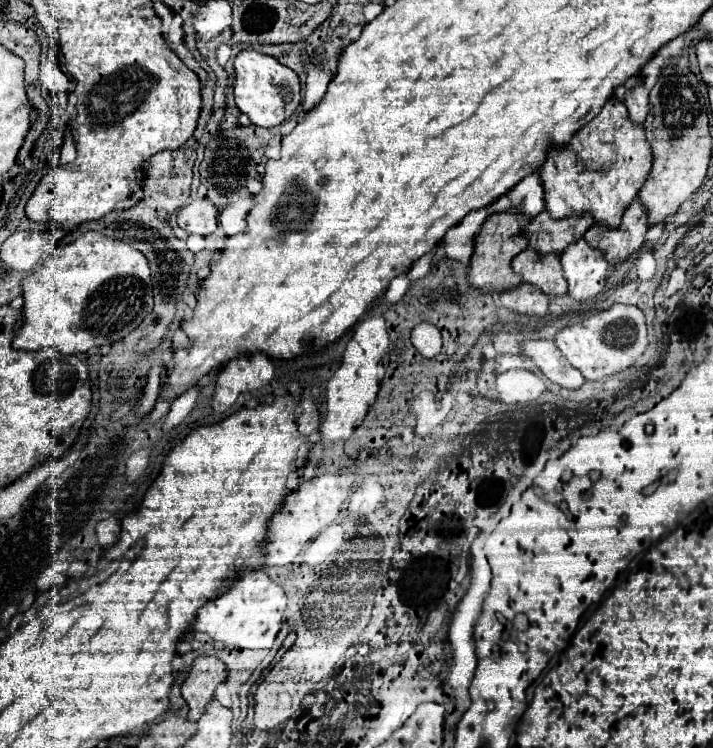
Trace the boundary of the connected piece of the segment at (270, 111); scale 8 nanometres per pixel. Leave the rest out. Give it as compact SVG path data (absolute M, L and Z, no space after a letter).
M244 50L234 60L236 82L234 98L240 112L248 114L252 124L262 128L274 128L292 118L300 106L300 80L294 70L280 64L276 58L260 54L256 50Z

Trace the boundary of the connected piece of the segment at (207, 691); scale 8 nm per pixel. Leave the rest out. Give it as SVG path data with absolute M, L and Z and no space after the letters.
M198 658L182 684L182 696L190 708L188 720L198 722L208 702L214 698L218 684L228 676L228 668L218 658Z

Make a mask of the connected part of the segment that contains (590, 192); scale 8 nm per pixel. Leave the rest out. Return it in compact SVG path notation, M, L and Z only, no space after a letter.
M612 96L602 112L580 128L564 150L552 150L540 168L542 186L546 190L546 212L552 218L588 212L594 222L614 228L648 180L650 168L652 152L644 128L630 122L626 106Z

